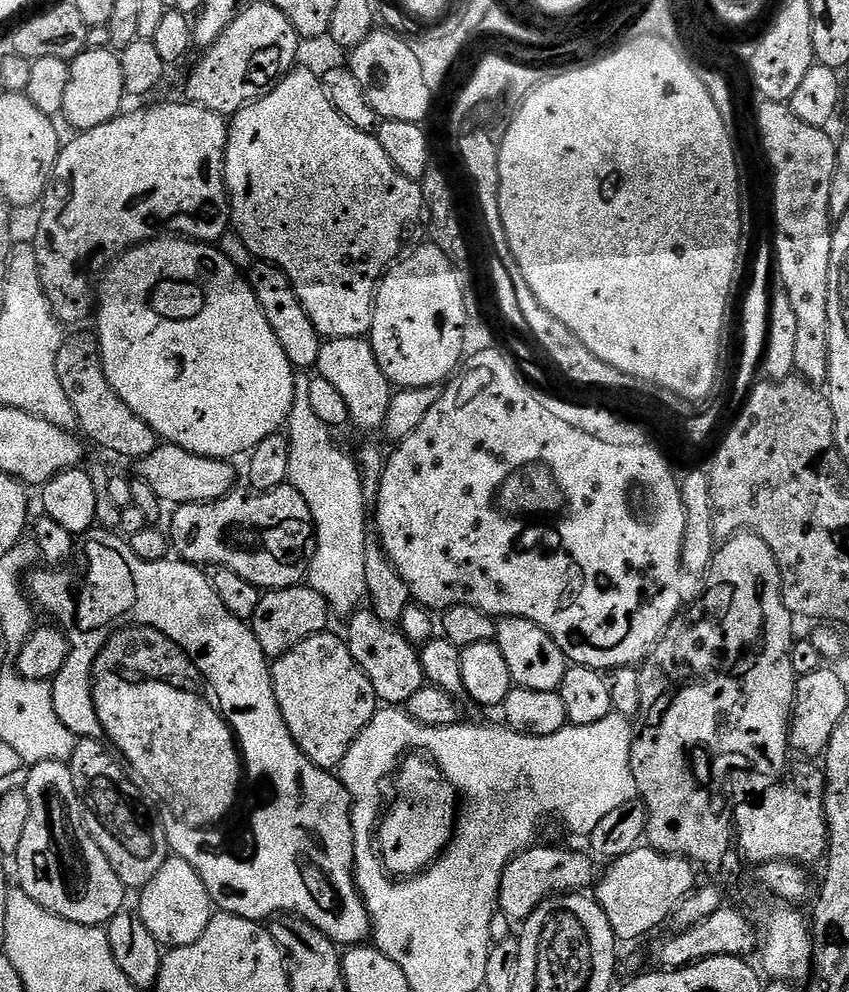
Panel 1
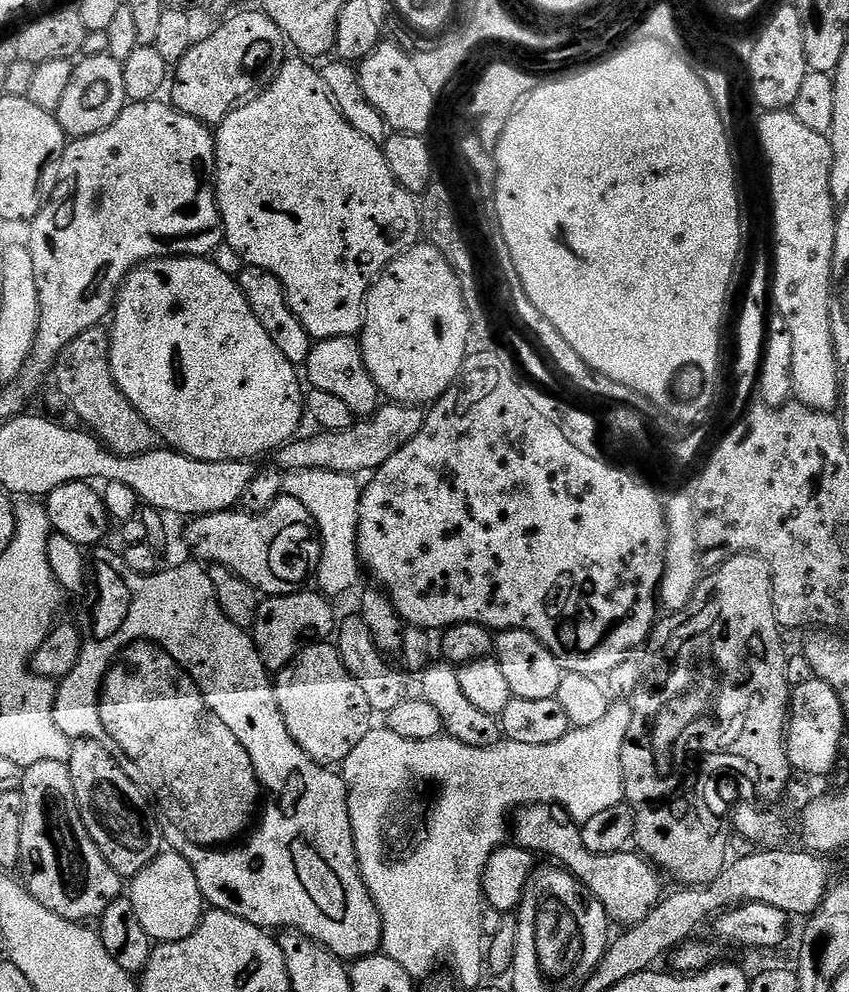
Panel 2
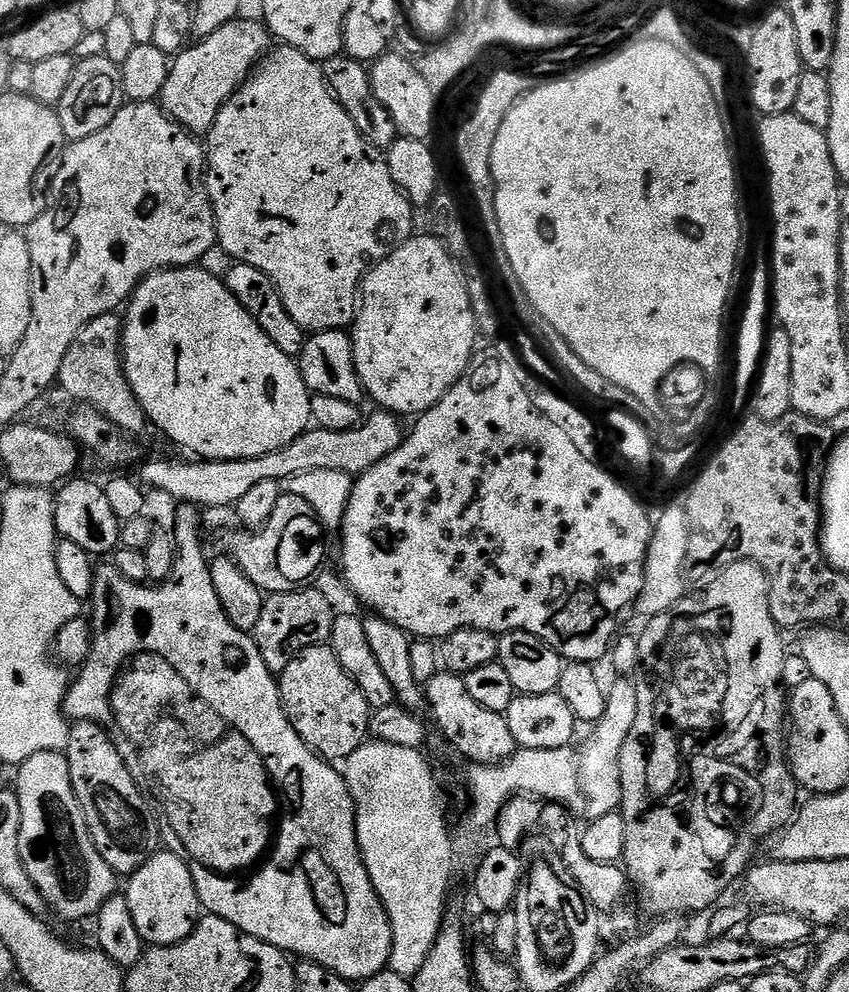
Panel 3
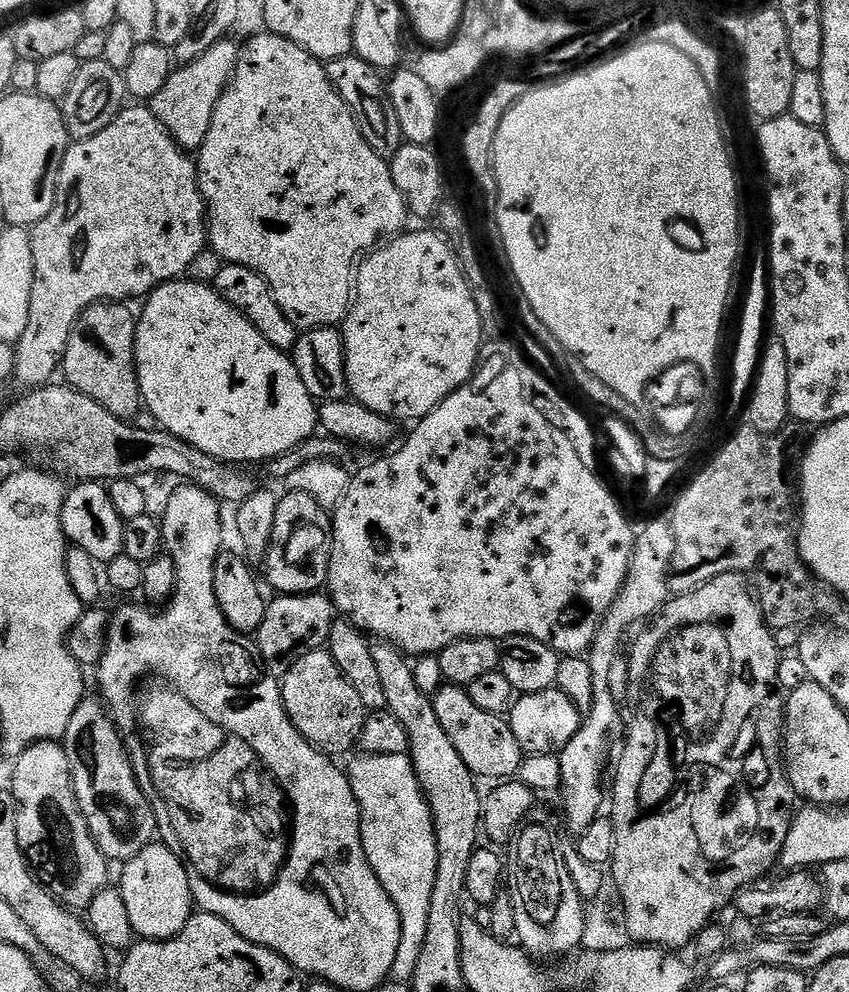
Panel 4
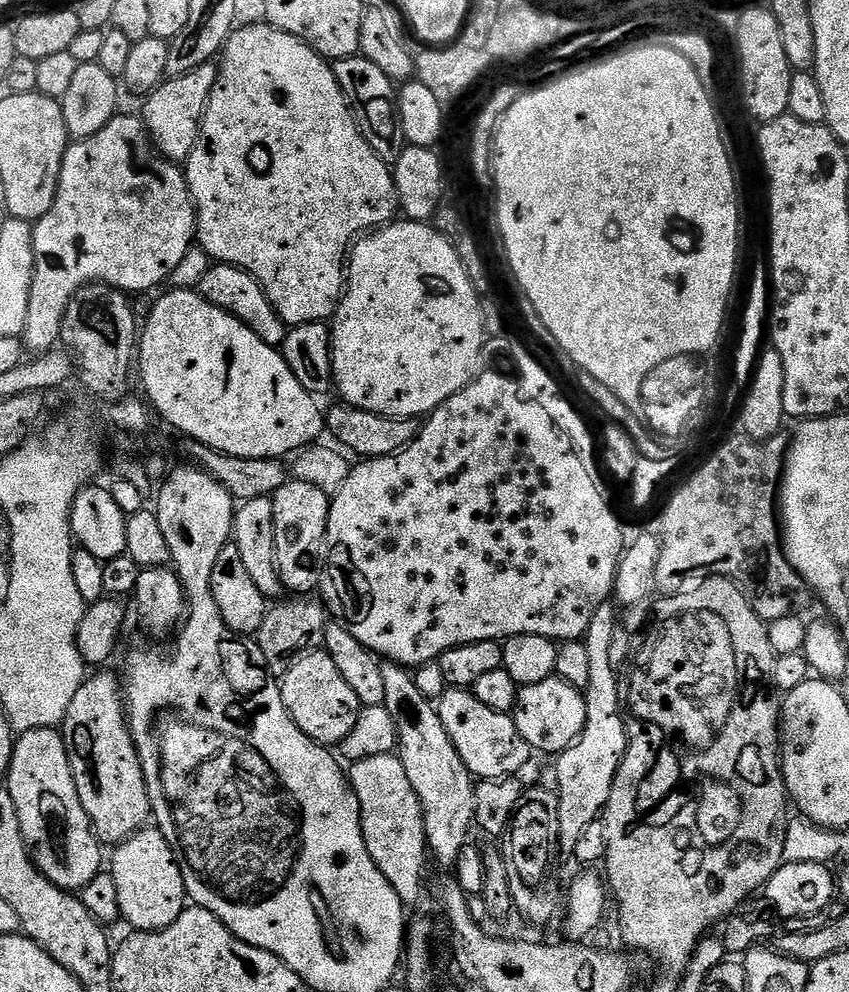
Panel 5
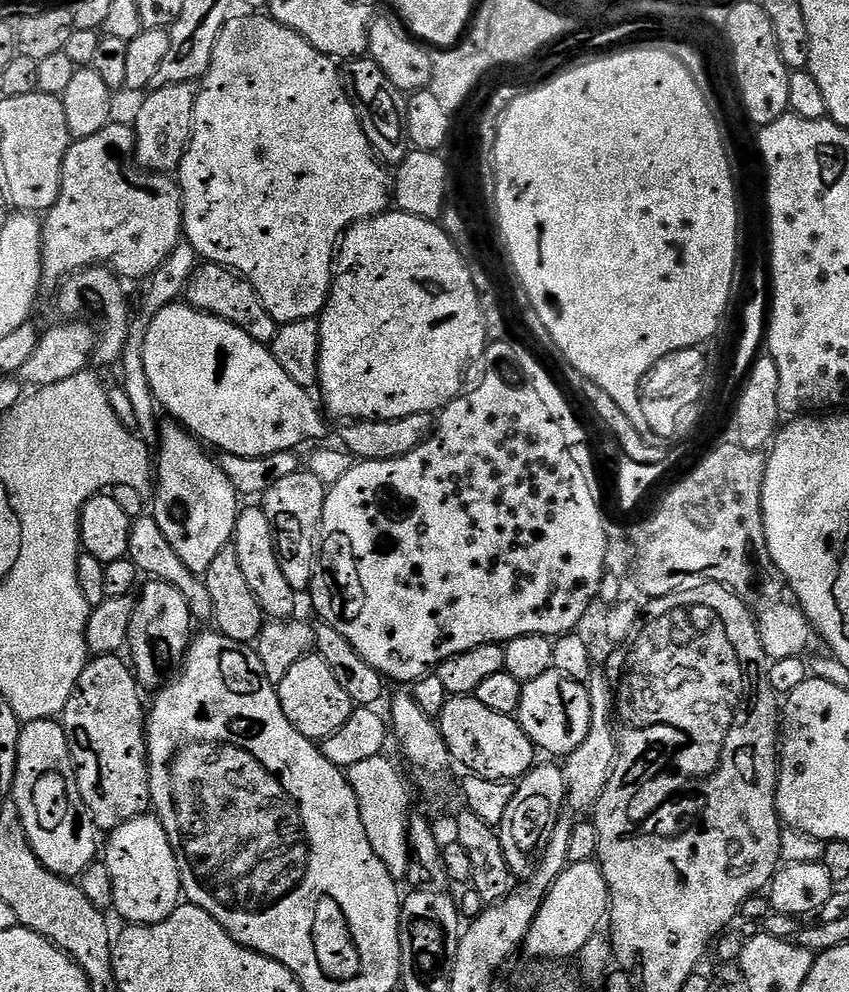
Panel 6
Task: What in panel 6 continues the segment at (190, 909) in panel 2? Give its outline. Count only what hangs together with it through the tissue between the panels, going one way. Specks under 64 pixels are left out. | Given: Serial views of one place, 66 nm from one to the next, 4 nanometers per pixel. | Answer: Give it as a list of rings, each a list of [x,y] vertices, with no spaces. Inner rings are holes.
[[[155,815],[135,816],[118,828],[111,829],[108,849],[103,849],[102,862],[110,870],[110,882],[114,882],[114,912],[129,925],[157,924],[182,903],[180,871],[170,838]]]

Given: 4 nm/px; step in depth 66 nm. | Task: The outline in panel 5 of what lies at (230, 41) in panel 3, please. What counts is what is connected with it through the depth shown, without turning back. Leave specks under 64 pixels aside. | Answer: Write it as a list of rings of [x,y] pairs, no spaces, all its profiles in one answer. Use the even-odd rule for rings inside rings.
[[[209,62],[195,68],[190,74],[165,79],[164,83],[148,93],[143,101],[143,104],[145,103],[144,112],[142,111],[144,126],[148,129],[153,144],[156,145],[156,151],[165,160],[187,161],[188,155],[199,145],[200,122],[204,118],[212,88],[216,85],[217,71],[217,65]]]

